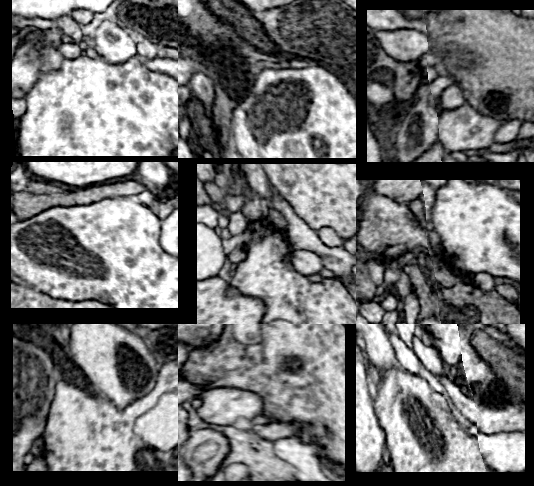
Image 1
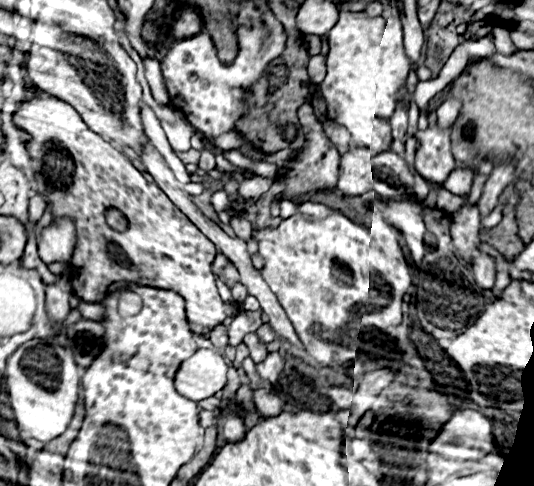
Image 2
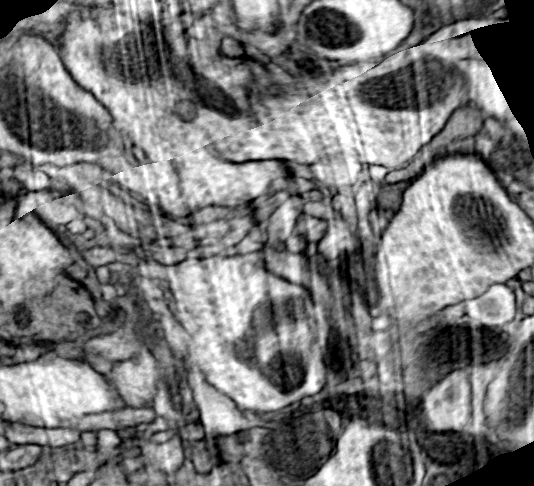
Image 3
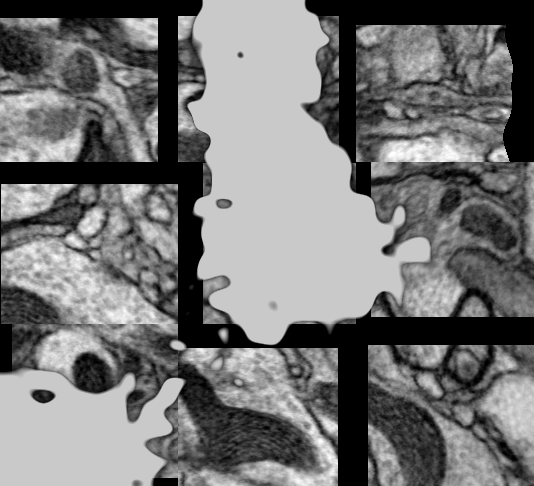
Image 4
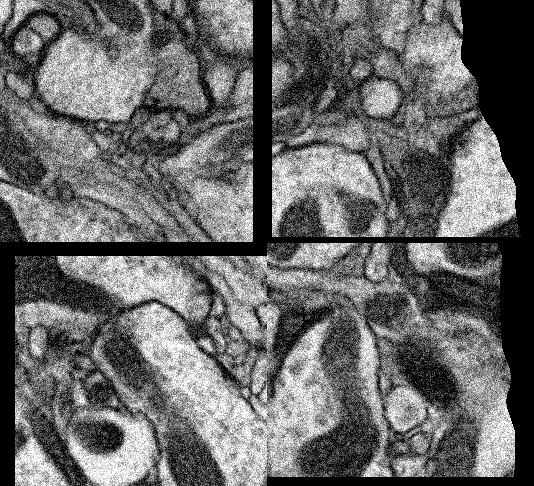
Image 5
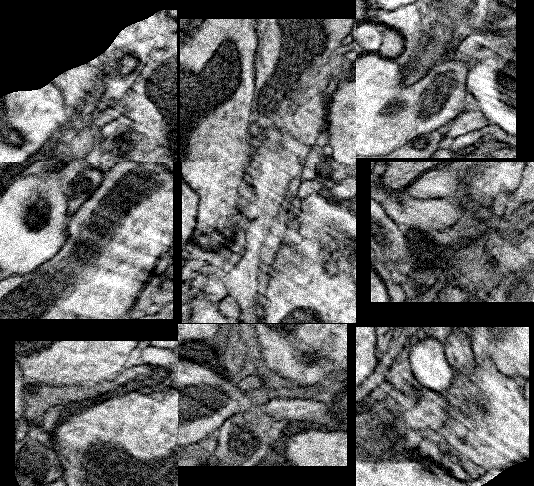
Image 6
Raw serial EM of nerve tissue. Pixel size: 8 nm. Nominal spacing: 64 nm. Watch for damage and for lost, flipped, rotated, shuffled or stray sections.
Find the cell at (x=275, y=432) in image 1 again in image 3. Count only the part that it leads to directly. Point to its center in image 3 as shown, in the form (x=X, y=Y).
(x=180, y=23)

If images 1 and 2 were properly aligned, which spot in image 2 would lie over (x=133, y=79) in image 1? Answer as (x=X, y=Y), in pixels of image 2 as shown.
(x=317, y=483)

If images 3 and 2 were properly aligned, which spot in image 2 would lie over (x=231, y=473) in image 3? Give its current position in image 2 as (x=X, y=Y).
(x=461, y=231)

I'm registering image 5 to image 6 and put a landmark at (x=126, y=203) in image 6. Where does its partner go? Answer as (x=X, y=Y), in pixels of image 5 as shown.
(x=134, y=358)

